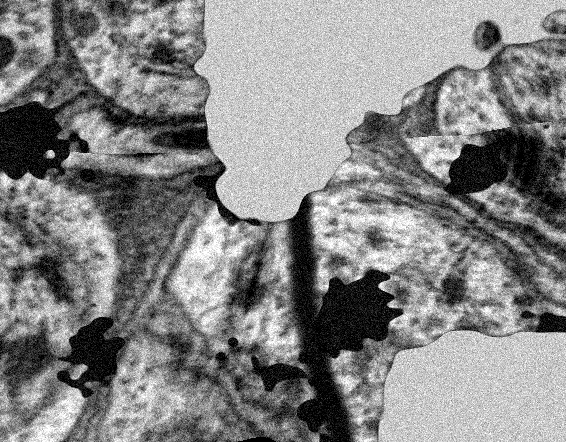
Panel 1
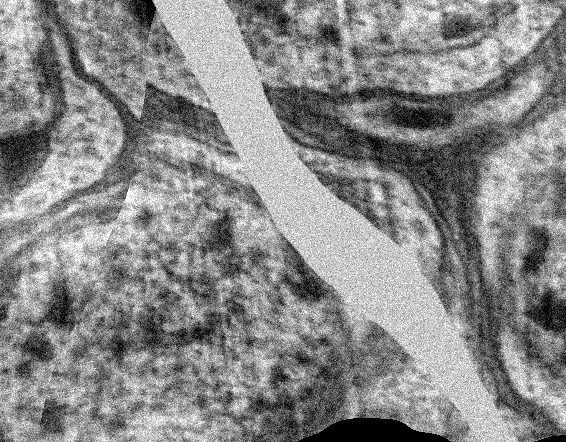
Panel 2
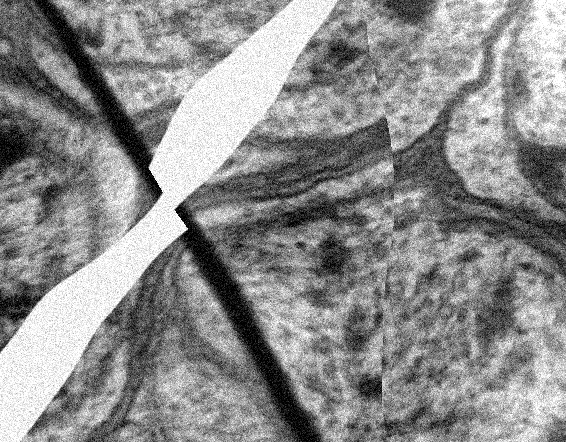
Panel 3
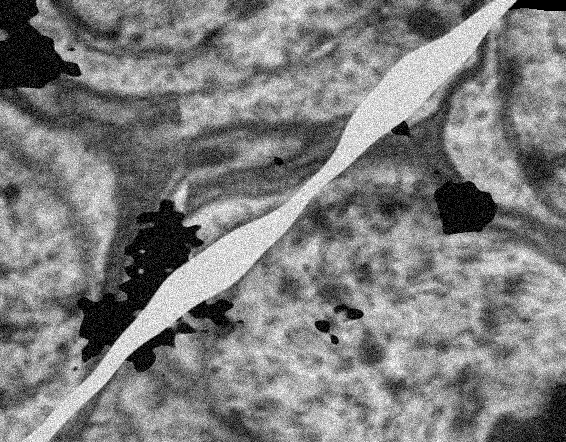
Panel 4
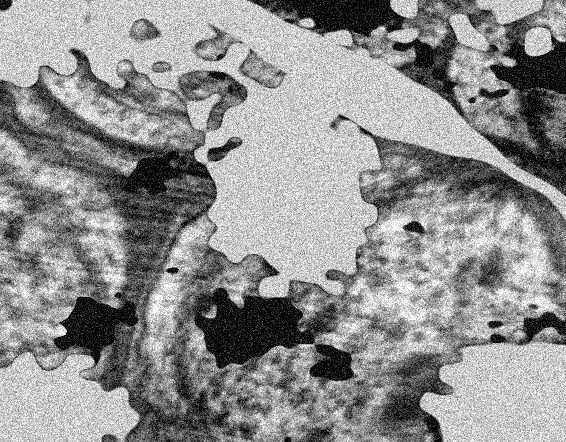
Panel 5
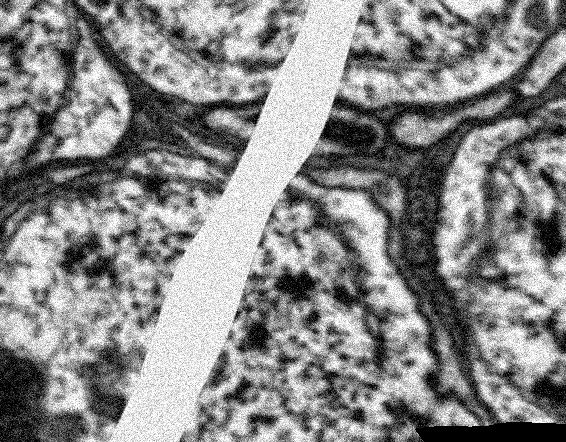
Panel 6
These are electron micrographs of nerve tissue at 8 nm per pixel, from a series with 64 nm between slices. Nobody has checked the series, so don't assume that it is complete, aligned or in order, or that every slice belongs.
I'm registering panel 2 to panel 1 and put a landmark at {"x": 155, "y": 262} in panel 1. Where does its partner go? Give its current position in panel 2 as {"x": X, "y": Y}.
{"x": 450, "y": 223}

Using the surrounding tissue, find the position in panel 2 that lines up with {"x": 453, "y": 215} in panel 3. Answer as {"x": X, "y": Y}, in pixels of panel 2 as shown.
{"x": 113, "y": 203}

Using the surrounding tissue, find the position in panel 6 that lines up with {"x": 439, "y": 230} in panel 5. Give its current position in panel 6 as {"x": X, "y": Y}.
{"x": 118, "y": 219}

